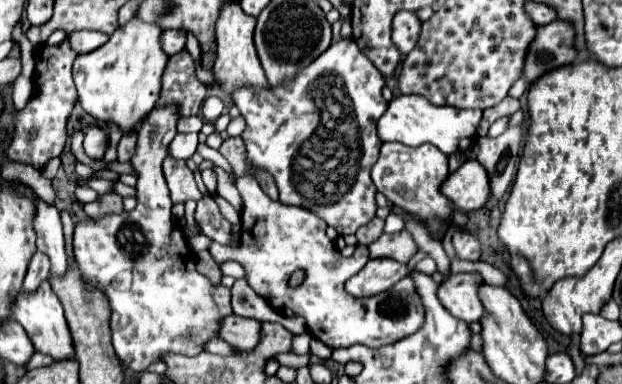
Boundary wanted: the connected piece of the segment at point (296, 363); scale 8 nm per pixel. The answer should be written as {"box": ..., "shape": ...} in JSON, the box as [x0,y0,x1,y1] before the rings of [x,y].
{"box":[274,352,311,368],"shape":[[[292,352],[275,355],[274,358],[280,365],[286,365],[293,368],[308,366],[311,353],[306,355],[296,355]]]}

